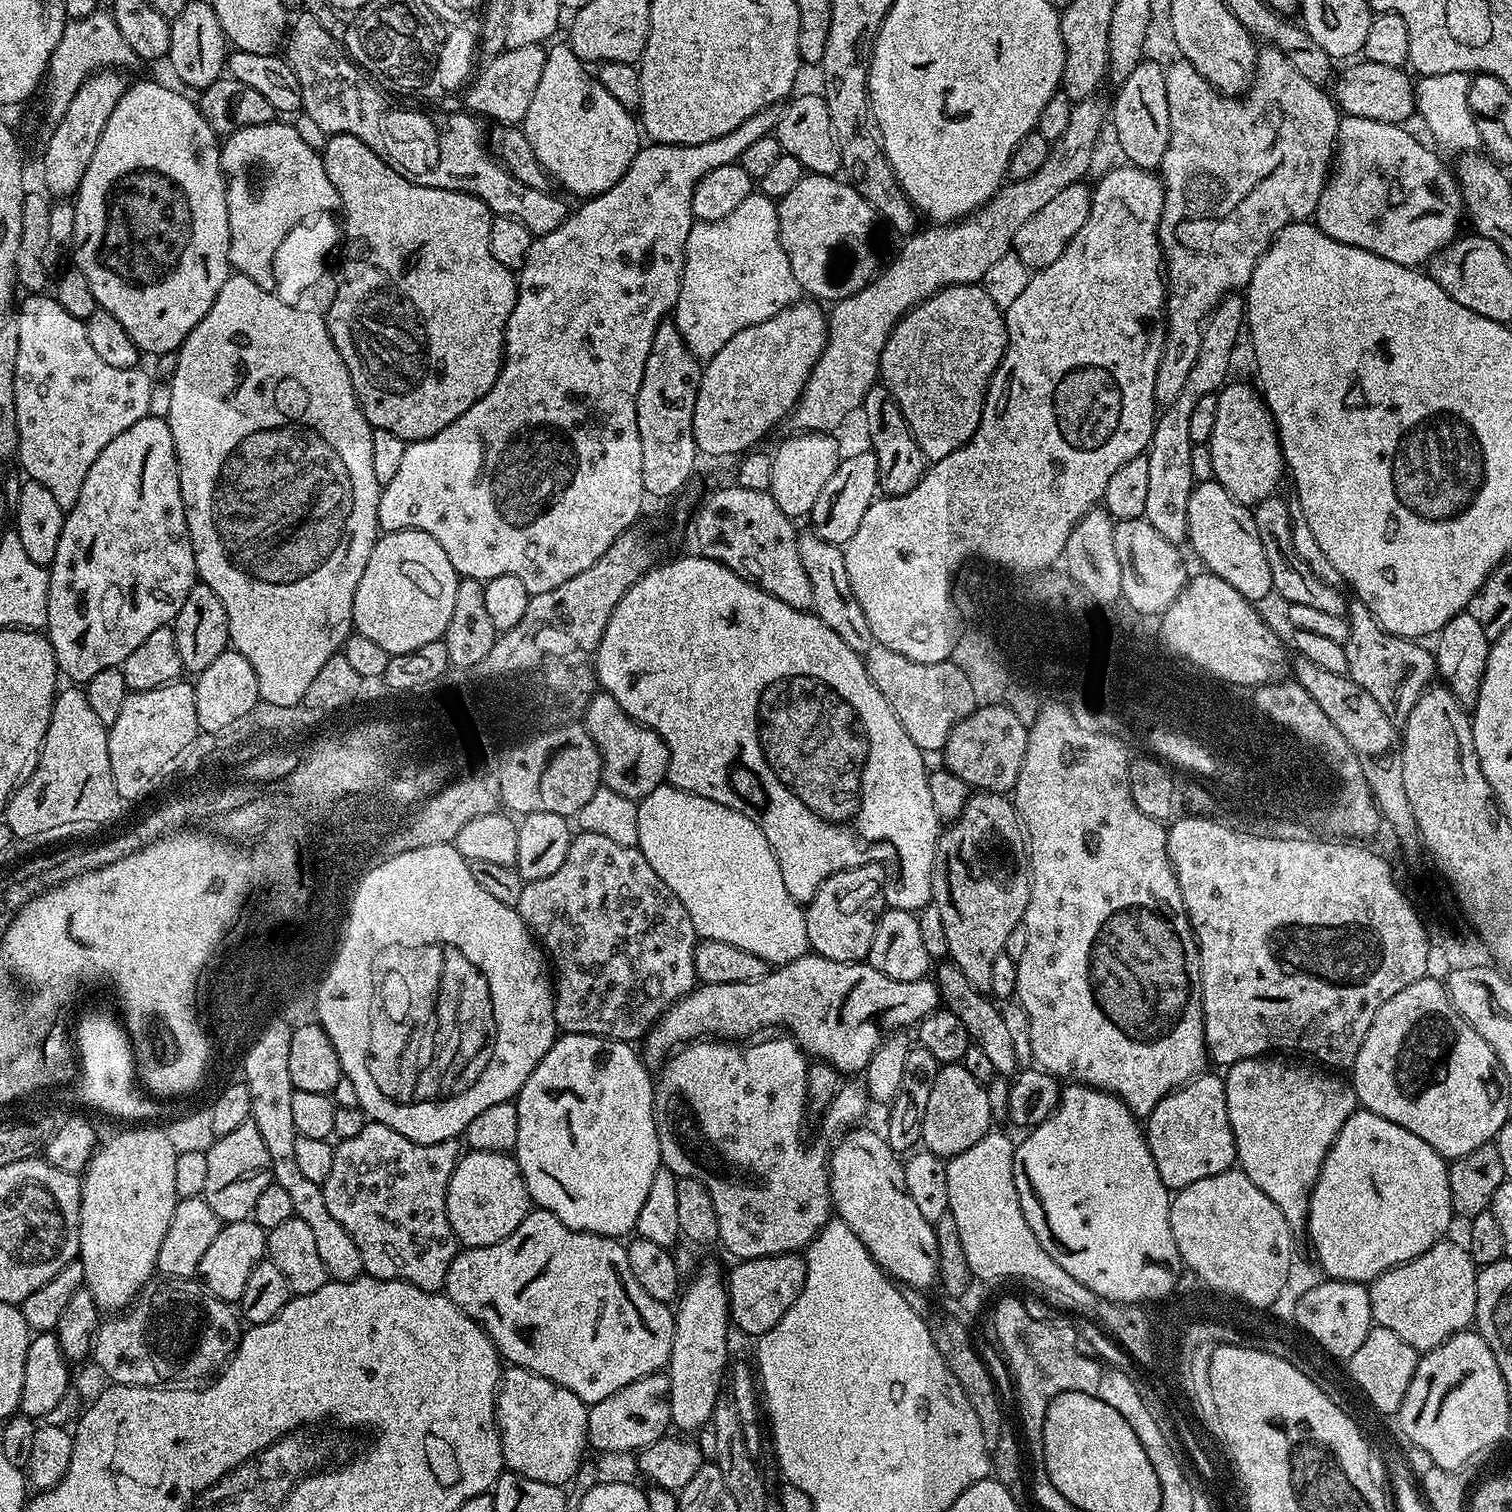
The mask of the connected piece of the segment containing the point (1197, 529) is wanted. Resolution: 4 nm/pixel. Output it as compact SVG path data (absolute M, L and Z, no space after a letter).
M1215 478L1199 481L1190 494L1188 511L1188 539L1203 567L1213 576L1230 582L1238 594L1253 602L1261 602L1273 595L1270 562L1266 550L1262 550L1262 538L1258 526L1254 526L1253 509L1239 504Z

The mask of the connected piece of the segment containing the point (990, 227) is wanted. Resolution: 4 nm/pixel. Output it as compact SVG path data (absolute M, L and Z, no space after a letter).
M1093 95L1073 103L1070 123L1062 133L1062 138L1051 141L1046 162L1042 162L1042 167L1030 174L1030 178L1005 183L977 212L971 212L963 220L928 226L932 228L909 235L905 239L908 241L901 246L900 253L889 262L885 272L883 269L871 284L858 290L858 294L850 294L850 298L842 298L831 305L832 312L830 308L826 316L824 349L802 390L800 401L790 413L790 421L792 420L793 426L796 427L793 429L800 432L835 433L846 414L861 407L868 391L878 383L882 350L900 317L944 288L959 284L980 284L986 270L990 270L990 266L994 266L998 258L1012 252L1014 234L1018 234L1018 229L1030 222L1030 218L1034 218L1034 214L1038 214L1038 210L1047 206L1061 190L1066 190L1066 186L1079 184L1085 179L1084 175L1092 164L1092 155L1096 152L1096 143L1100 140L1100 131L1106 128L1106 104L1098 99Z

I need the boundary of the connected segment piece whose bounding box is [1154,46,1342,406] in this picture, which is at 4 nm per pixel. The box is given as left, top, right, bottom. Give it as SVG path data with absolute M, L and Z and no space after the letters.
M1264 46L1259 49L1256 58L1256 70L1252 83L1243 98L1225 96L1217 92L1194 70L1189 60L1176 58L1172 65L1164 68L1166 80L1166 102L1170 102L1170 138L1166 142L1166 154L1162 154L1162 162L1158 169L1158 175L1164 184L1164 205L1162 206L1162 218L1158 226L1160 235L1160 250L1164 254L1166 265L1166 299L1164 301L1164 349L1162 358L1158 358L1158 374L1154 382L1154 394L1157 405L1167 406L1172 404L1178 394L1182 394L1182 386L1186 386L1186 377L1190 375L1190 369L1194 366L1194 358L1198 358L1198 346L1202 343L1202 330L1204 321L1215 308L1216 304L1229 294L1239 293L1247 289L1254 266L1260 261L1260 256L1267 250L1272 239L1286 226L1302 224L1311 221L1316 215L1318 198L1322 194L1328 178L1330 165L1334 160L1336 135L1340 129L1342 113L1334 103L1333 97L1324 93L1325 89L1319 84L1310 82L1310 78L1302 78L1290 62L1277 48Z

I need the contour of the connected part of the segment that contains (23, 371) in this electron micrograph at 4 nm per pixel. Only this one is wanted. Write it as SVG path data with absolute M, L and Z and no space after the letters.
M28 294L25 297L21 304L19 301L18 311L14 316L14 323L18 326L18 362L14 366L14 410L18 410L18 461L20 460L21 466L24 467L23 475L27 479L46 486L46 490L50 490L52 497L58 501L58 506L67 510L74 506L74 502L78 502L78 494L82 494L82 482L86 482L86 474L90 474L90 466L94 466L98 454L102 454L102 450L106 450L106 446L110 446L110 442L114 442L114 438L118 438L118 434L130 430L130 426L134 426L134 422L138 422L143 416L148 415L147 407L154 380L143 372L143 367L119 368L110 366L110 362L98 358L94 346L90 346L90 338L86 338L85 321L74 318L74 314L62 310L55 295Z

